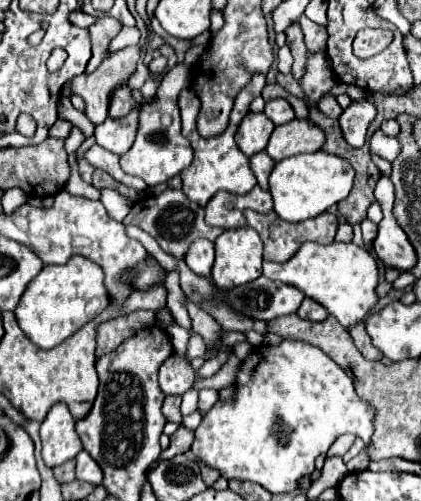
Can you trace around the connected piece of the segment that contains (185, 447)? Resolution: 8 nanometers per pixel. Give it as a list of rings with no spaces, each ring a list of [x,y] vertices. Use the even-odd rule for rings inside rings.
[[[181,425],[181,427],[171,435],[171,445],[169,445],[165,451],[161,451],[161,455],[157,457],[155,465],[157,465],[159,461],[171,459],[171,457],[175,457],[175,455],[179,455],[179,453],[187,453],[187,451],[191,449],[191,443],[193,443],[193,431],[187,431],[187,429]]]

